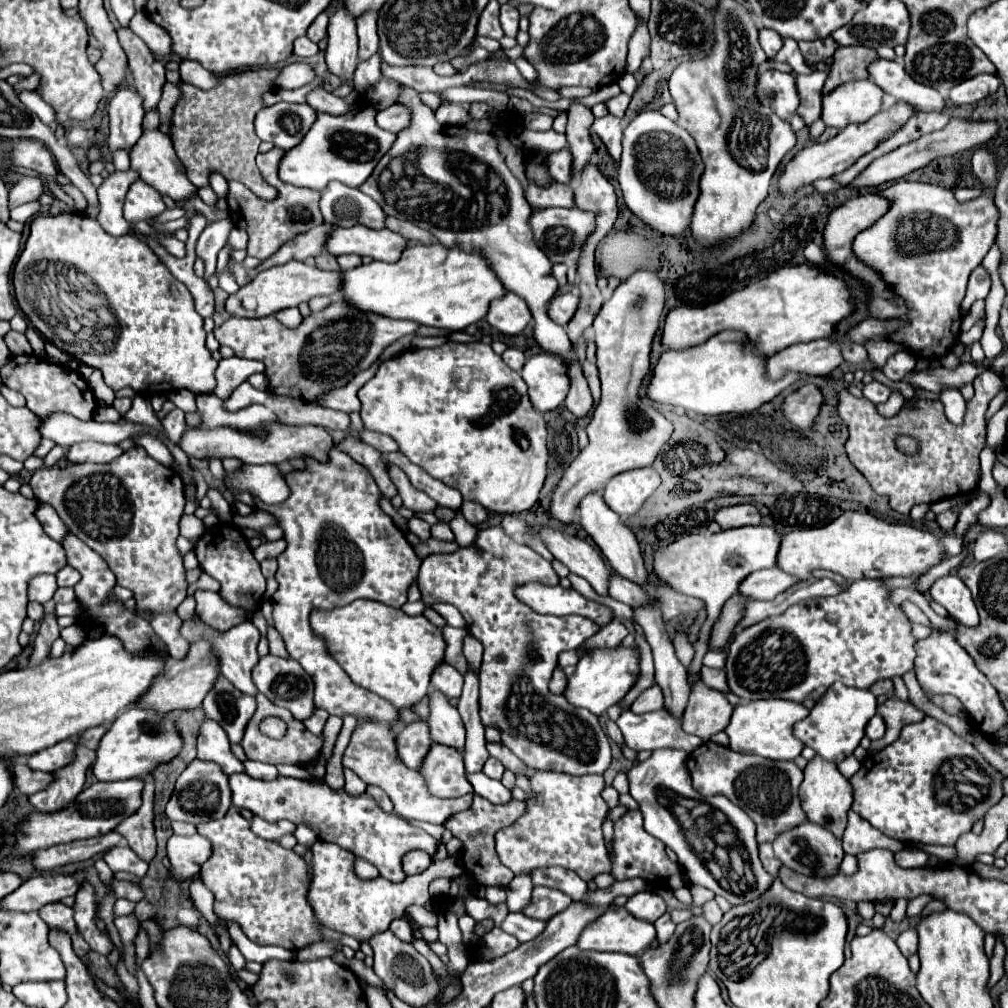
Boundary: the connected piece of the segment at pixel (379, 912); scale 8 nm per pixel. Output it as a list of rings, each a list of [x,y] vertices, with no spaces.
[[[316,841],[312,845],[312,883],[308,891],[310,905],[316,911],[316,917],[322,921],[324,927],[334,929],[338,933],[346,933],[356,937],[358,941],[372,937],[374,933],[386,931],[390,921],[400,919],[408,905],[424,905],[428,897],[428,885],[438,877],[458,877],[464,873],[458,857],[446,857],[442,861],[434,861],[424,873],[406,877],[400,883],[392,883],[384,877],[362,881],[356,877],[354,869],[354,855],[334,843]]]

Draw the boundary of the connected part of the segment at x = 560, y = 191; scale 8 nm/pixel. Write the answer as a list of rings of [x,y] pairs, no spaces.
[[[528,179],[526,187],[526,201],[532,207],[544,209],[544,207],[572,207],[574,205],[574,193],[572,187],[566,183],[552,181],[548,187],[540,187],[532,179]]]

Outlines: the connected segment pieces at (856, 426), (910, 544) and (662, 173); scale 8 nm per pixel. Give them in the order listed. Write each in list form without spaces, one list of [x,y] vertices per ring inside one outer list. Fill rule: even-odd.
[[[986,369],[986,373],[980,373],[974,379],[974,397],[966,401],[968,405],[966,405],[966,415],[964,415],[962,425],[954,425],[954,423],[946,421],[943,404],[940,401],[910,399],[900,409],[898,415],[884,417],[878,413],[878,409],[872,401],[866,401],[864,397],[854,397],[848,391],[838,391],[838,413],[840,413],[840,419],[848,427],[848,439],[844,443],[846,455],[854,463],[854,467],[868,479],[870,487],[878,495],[886,495],[890,507],[902,515],[908,515],[914,505],[922,505],[922,503],[932,505],[932,503],[948,499],[948,497],[972,493],[974,489],[978,489],[978,483],[980,483],[980,459],[978,459],[978,455],[986,445],[986,411],[988,411],[990,401],[1000,393],[1002,387],[1004,387],[1004,381],[994,371]],[[902,433],[916,437],[920,441],[920,451],[916,455],[908,457],[908,455],[898,453],[896,447],[892,447],[896,437]]]
[[[844,511],[826,527],[808,527],[784,535],[778,553],[778,567],[802,581],[808,579],[814,569],[828,569],[840,573],[846,581],[856,581],[864,577],[920,577],[944,559],[944,545],[932,531],[924,531],[916,525],[888,523],[872,513]]]
[[[642,111],[624,129],[618,181],[624,193],[624,203],[650,229],[662,235],[672,235],[672,237],[682,235],[688,229],[690,217],[694,211],[694,201],[698,199],[698,177],[702,177],[702,159],[700,159],[698,147],[694,145],[694,139],[690,137],[690,133],[686,133],[682,127],[678,127],[674,121],[670,121],[662,113]]]

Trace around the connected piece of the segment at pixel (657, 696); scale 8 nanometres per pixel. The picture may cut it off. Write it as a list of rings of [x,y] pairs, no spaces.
[[[654,685],[652,689],[644,691],[634,703],[632,703],[632,711],[634,713],[646,713],[646,711],[656,711],[662,707],[662,691],[658,689],[658,685]]]

